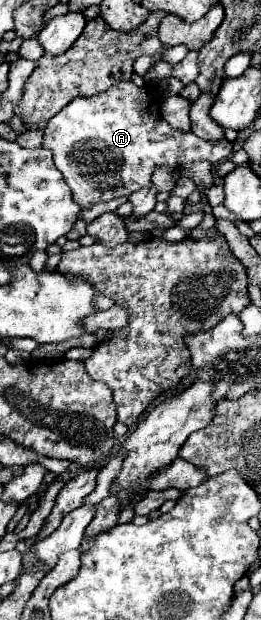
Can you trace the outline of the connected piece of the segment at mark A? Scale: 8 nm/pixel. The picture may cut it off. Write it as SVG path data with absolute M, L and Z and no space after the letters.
M126 81L122 85L114 85L104 93L98 93L94 97L76 97L70 101L58 115L54 115L46 125L46 137L42 141L42 147L50 149L54 153L54 163L60 169L60 173L66 177L66 183L72 189L74 201L80 205L80 209L88 209L94 203L102 203L114 197L130 195L136 189L152 187L152 173L158 165L188 165L194 161L208 161L208 163L220 163L230 157L232 145L226 139L210 141L200 139L196 135L188 135L186 131L170 127L160 117L158 101L152 101L154 92L150 85L138 87L132 81Z

